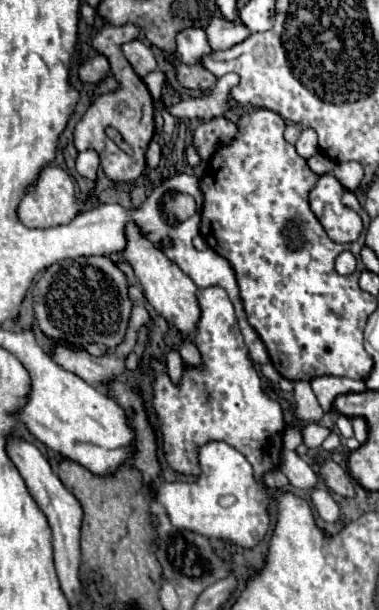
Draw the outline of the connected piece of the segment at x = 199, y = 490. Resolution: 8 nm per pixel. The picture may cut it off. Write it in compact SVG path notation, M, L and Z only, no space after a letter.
M212 440L199 448L198 460L201 474L192 484L172 482L152 486L156 502L166 508L172 524L180 530L228 540L242 548L254 548L260 544L270 528L268 506L272 496L268 494L266 484L256 480L246 456L222 440Z

